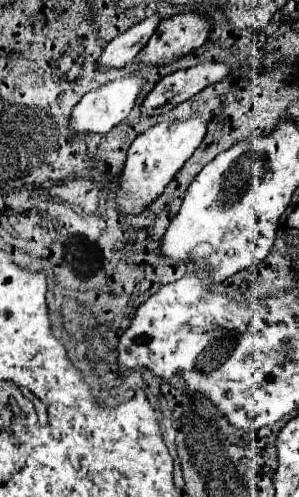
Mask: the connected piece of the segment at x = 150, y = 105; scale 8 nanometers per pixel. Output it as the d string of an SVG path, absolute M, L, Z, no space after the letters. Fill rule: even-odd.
M205 62L187 70L173 72L159 80L141 104L141 116L155 116L169 112L177 104L201 92L205 86L223 80L229 74L227 64Z

